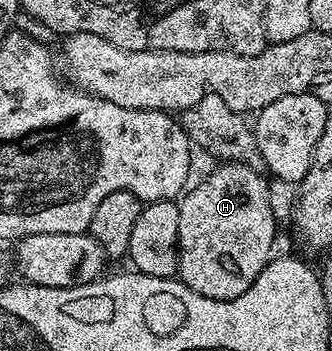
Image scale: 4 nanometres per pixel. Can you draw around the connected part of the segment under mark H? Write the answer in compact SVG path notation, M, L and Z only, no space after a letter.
M225 161L217 164L203 179L205 181L196 186L193 184L178 201L178 277L186 287L206 299L229 301L246 292L274 256L276 213L272 210L272 193L268 190L269 178L259 168L244 165L241 161Z

